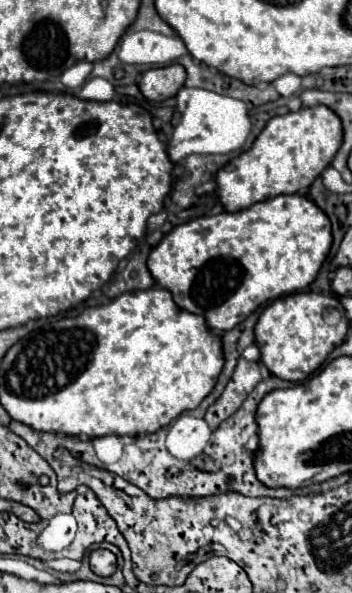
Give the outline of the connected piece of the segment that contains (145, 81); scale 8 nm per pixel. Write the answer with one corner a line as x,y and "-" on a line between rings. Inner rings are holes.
172,64
166,68
152,68
142,74
138,84
140,92
152,102
164,102
184,86
186,70
180,64

